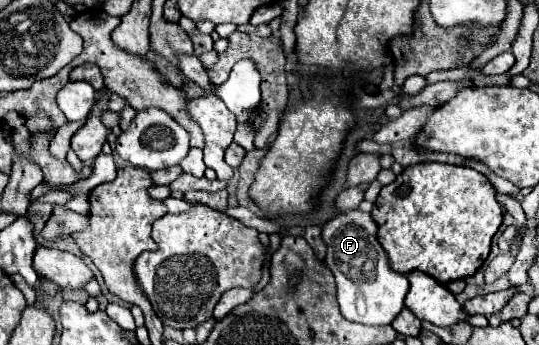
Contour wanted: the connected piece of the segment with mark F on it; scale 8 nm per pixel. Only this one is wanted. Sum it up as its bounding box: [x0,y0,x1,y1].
[321,210,409,326]

